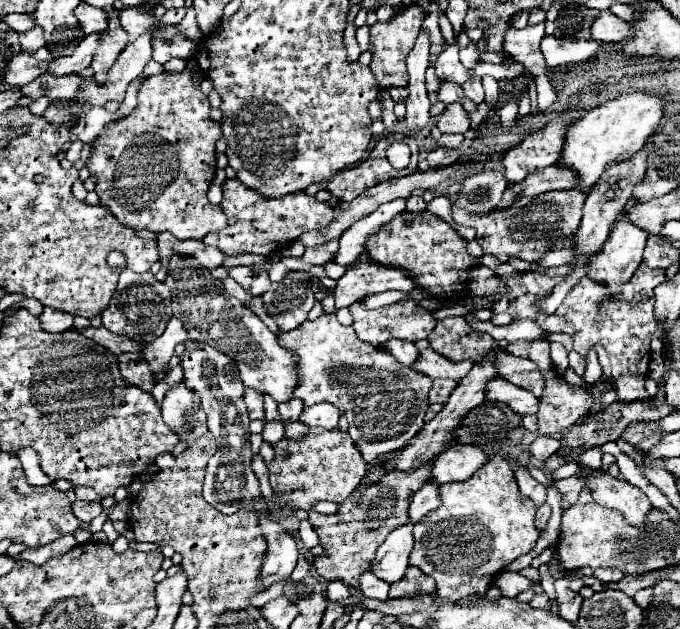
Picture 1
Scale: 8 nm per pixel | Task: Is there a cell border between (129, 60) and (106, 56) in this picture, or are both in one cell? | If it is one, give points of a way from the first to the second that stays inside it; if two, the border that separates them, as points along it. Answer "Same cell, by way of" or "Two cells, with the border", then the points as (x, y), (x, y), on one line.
Two cells, with the border (91, 80), (94, 80), (95, 83), (104, 83), (108, 72), (129, 43)

